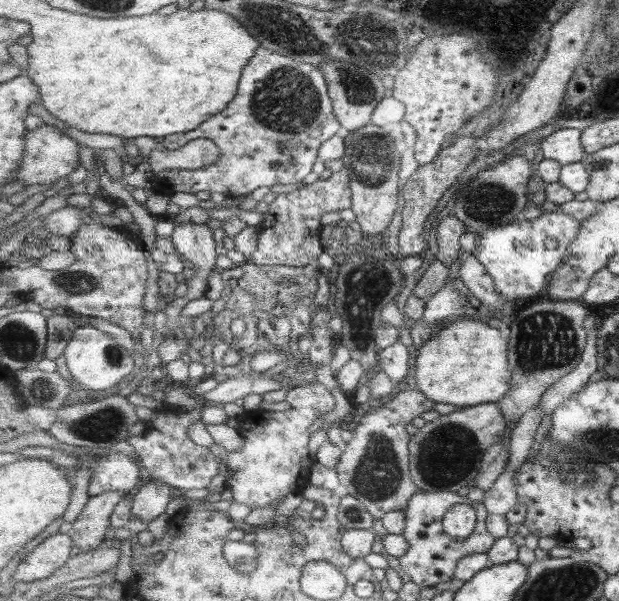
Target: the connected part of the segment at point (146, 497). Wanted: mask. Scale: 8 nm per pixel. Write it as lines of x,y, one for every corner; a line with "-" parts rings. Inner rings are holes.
149,479
135,492
135,501
132,506
134,519
150,523
158,516
166,513
170,502
177,495
176,488
162,481

